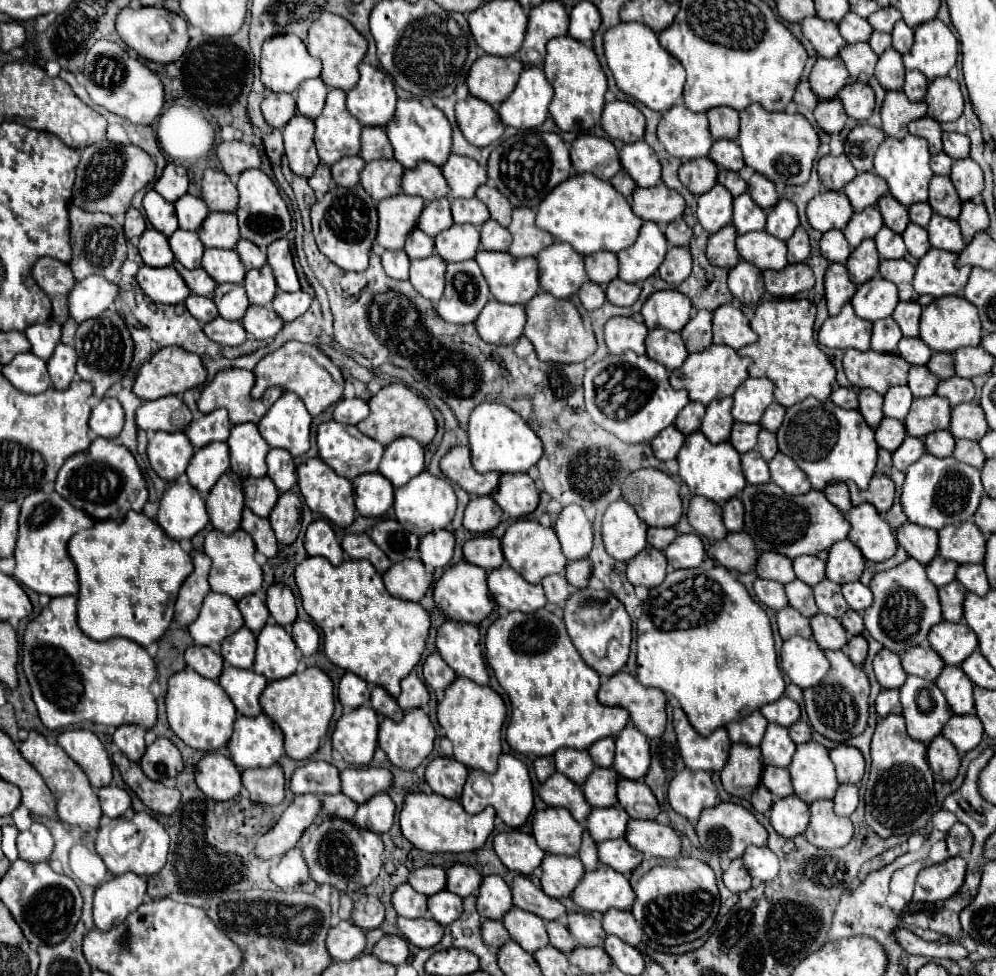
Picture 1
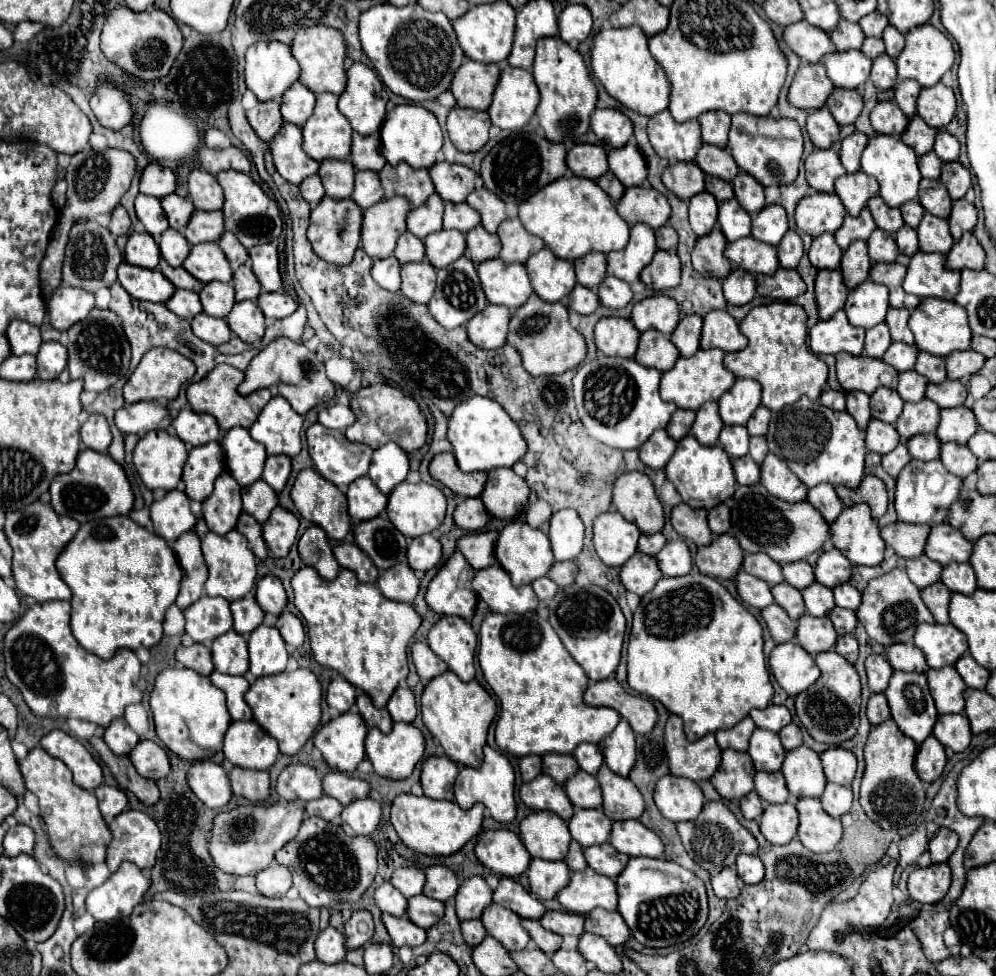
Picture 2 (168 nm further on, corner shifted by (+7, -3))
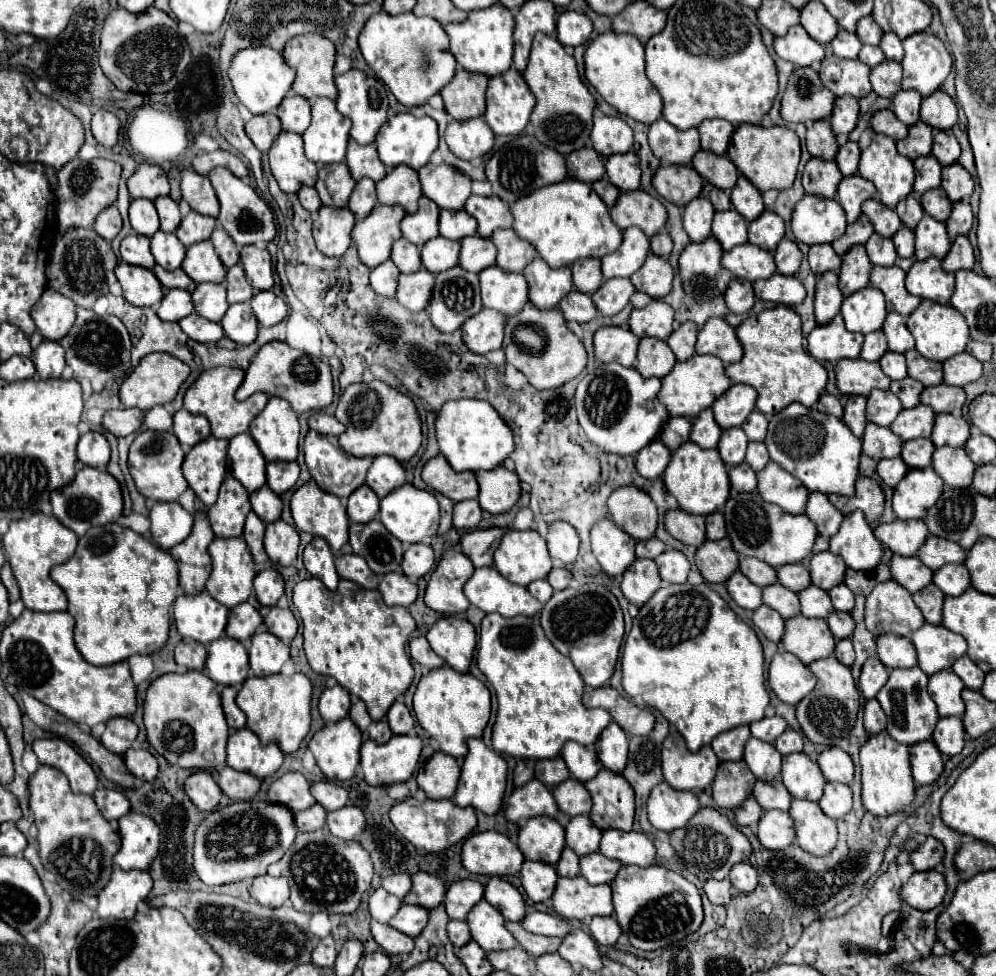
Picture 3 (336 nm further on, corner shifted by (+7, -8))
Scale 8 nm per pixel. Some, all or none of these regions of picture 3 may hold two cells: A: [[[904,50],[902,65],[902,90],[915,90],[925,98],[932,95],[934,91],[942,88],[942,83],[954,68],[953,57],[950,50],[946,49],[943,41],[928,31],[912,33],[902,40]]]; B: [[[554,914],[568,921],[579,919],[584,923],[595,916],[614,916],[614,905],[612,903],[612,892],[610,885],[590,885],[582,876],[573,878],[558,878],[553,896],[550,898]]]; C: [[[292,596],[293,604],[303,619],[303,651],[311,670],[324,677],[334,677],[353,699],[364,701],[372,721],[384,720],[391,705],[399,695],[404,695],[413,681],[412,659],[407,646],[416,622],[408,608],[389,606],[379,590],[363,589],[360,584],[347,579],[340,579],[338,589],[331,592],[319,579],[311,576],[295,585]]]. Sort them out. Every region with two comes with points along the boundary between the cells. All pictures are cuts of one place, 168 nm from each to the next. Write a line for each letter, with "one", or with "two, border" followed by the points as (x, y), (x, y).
A: one
B: one
C: one

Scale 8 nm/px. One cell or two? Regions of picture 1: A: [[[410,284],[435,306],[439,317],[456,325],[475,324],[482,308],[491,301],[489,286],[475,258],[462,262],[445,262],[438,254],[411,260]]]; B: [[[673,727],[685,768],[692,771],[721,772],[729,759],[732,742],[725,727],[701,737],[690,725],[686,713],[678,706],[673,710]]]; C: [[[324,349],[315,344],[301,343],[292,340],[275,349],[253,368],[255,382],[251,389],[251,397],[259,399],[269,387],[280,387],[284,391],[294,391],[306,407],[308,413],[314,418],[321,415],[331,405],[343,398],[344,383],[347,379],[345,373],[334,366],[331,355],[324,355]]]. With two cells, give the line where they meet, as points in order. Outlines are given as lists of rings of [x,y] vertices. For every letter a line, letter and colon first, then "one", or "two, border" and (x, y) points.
A: two, border (447, 262), (444, 271), (444, 288), (440, 298), (434, 305)
B: one
C: one

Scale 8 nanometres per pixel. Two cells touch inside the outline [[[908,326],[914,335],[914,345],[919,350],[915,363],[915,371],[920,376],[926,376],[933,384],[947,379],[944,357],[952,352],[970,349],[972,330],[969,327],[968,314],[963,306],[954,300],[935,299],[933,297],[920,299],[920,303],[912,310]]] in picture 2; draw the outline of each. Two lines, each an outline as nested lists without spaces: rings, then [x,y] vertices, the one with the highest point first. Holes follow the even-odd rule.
[[[933,297],[920,299],[920,303],[912,310],[908,326],[914,335],[914,345],[919,351],[946,357],[952,352],[970,349],[972,330],[969,327],[968,314],[965,308],[954,300]]]
[[[919,351],[914,369],[933,384],[940,384],[947,379],[944,357],[934,356],[929,352]]]

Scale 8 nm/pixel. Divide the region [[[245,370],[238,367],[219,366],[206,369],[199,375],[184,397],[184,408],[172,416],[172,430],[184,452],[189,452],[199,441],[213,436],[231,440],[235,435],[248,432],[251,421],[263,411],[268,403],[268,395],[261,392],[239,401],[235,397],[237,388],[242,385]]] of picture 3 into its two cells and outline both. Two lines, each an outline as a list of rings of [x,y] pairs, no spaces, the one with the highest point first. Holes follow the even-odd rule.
[[[219,366],[206,369],[199,375],[184,397],[184,408],[189,413],[203,415],[209,420],[211,436],[217,439],[231,440],[235,435],[248,432],[251,421],[263,411],[268,403],[268,395],[261,392],[253,393],[251,397],[239,401],[235,397],[237,388],[242,385],[245,370],[238,367]]]
[[[183,408],[172,416],[172,433],[184,452],[189,452],[199,441],[211,436],[209,420],[203,415],[189,413]]]

